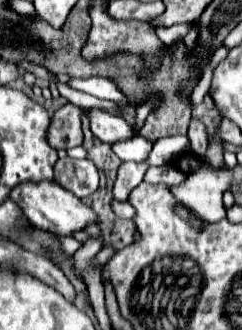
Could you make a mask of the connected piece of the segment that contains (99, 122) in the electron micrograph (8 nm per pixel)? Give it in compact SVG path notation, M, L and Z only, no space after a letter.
M90 109L88 111L90 119L90 131L94 137L98 137L104 143L116 143L132 137L132 127L118 115L112 115L104 109Z

